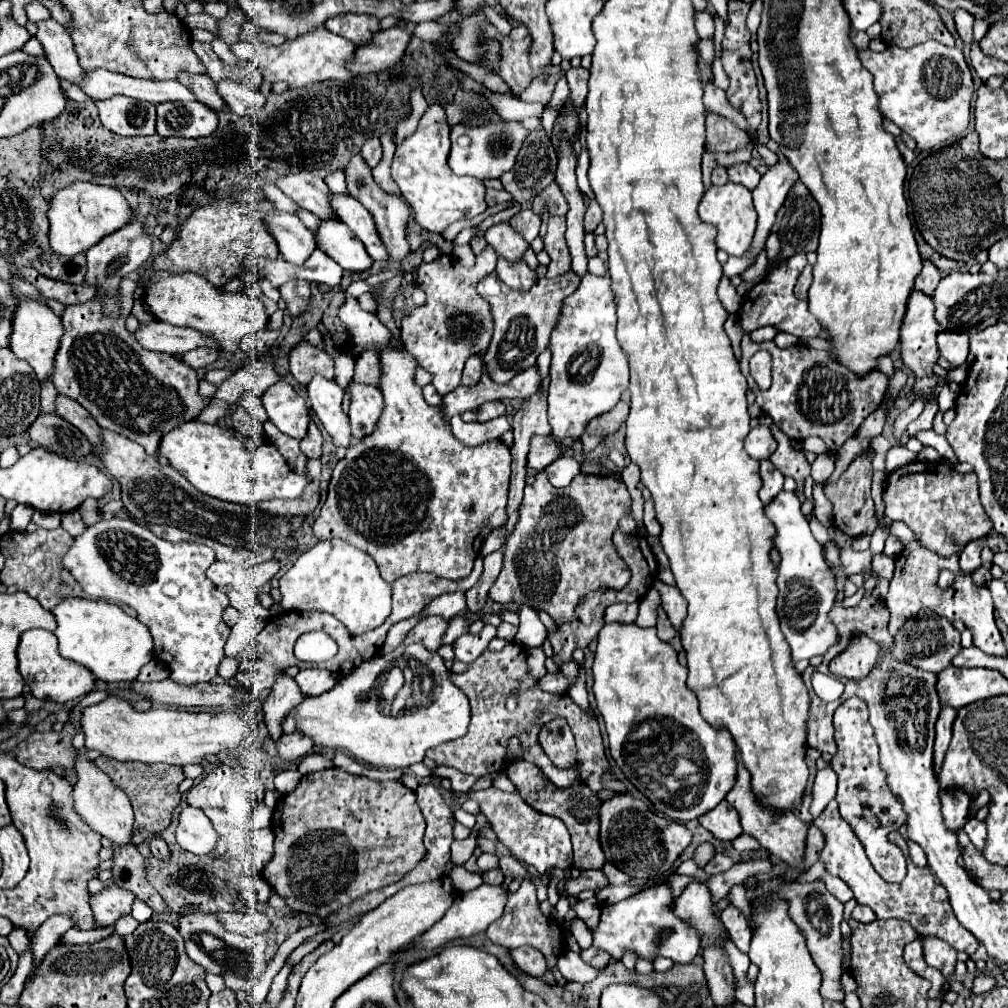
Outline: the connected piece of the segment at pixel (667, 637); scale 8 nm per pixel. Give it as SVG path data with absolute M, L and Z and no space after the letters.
M663 608L657 610L657 626L655 628L657 628L657 636L661 640L665 640L665 642L671 642L677 636L677 632L673 630L673 626L671 626L671 622L669 622L669 618L667 618Z

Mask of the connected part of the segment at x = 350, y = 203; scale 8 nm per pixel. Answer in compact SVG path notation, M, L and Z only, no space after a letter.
M331 194L331 206L337 212L339 220L345 222L357 234L357 238L365 244L365 248L373 260L377 260L377 262L389 260L389 254L377 234L377 226L373 226L373 218L371 218L369 210L365 210L351 196L335 196L335 194Z

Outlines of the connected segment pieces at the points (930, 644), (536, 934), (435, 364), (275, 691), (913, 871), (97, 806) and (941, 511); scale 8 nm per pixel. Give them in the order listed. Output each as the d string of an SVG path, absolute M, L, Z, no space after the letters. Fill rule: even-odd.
M921 610L917 618L911 618L909 622L905 622L905 626L893 636L895 644L893 644L893 650L889 650L889 654L893 654L893 658L897 658L899 662L909 662L921 670L929 670L937 674L945 670L951 664L957 650L961 650L959 638L961 634L955 630L955 626L947 618L941 618L931 610ZM921 634L929 634L929 636L921 636Z
M523 878L519 890L509 894L507 906L505 906L505 914L487 928L487 936L491 938L491 942L501 944L505 948L517 948L517 946L523 946L523 944L535 946L537 950L541 950L545 954L549 970L555 968L557 958L565 950L565 946L563 946L563 928L543 916L543 912L539 910L536 886L529 878Z
M487 244L487 248L475 256L475 264L471 268L465 268L453 254L441 254L433 262L421 262L417 268L415 282L427 294L427 304L403 312L401 336L409 354L413 354L417 364L433 376L431 384L441 396L459 386L467 358L485 356L489 348L493 336L493 316L489 302L485 302L477 292L477 282L495 272L495 266L495 250Z
M279 674L277 682L271 688L271 694L267 696L263 710L265 710L265 724L269 730L269 736L273 738L273 742L277 742L277 738L283 736L281 730L281 722L285 722L285 714L289 714L289 710L293 710L293 706L297 706L299 702L303 702L303 694L299 692L299 686L295 684L293 678Z
M831 800L825 810L819 814L819 818L813 822L817 828L823 830L825 834L825 848L821 852L821 860L827 864L827 870L833 876L839 876L847 886L855 892L855 900L859 904L869 906L879 920L889 920L889 918L901 918L911 922L911 926L925 938L925 936L935 936L951 944L957 952L967 952L969 956L977 950L979 942L965 930L949 904L949 896L945 886L937 884L937 878L933 878L931 870L915 866L911 860L907 861L908 874L901 884L889 884L885 882L871 866L869 858L865 856L865 848L861 846L859 838L853 834L851 826L843 822L839 810L837 810L837 800Z
M75 748L75 770L77 770L77 782L75 782L75 810L81 814L81 818L97 830L101 836L113 840L115 846L133 846L133 810L131 802L125 792L119 790L119 786L113 784L113 780L101 772L95 762L87 756L87 748Z
M915 462L895 470L883 490L883 504L891 522L905 522L927 550L943 558L959 554L971 540L979 540L993 530L993 522L979 502L977 476L961 474L943 462Z

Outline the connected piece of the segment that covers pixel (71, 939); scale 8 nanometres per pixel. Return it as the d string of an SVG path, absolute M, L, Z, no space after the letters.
M107 926L101 930L75 930L75 928L71 928L61 936L61 942L63 944L85 944L85 942L103 940L109 934L113 934L113 926Z

